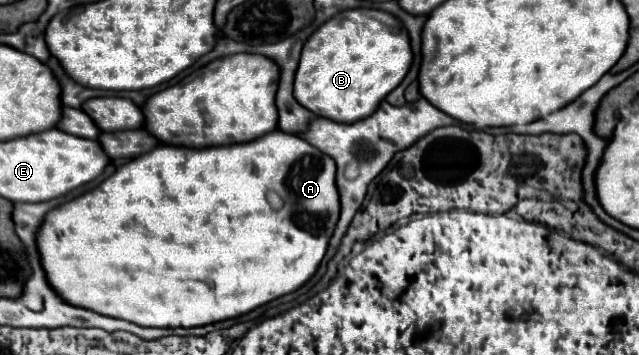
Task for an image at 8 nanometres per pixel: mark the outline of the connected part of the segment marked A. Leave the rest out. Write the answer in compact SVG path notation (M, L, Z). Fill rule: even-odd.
M274 130L260 136L258 140L232 146L216 148L182 148L182 146L158 146L144 156L132 158L128 164L120 166L112 176L108 176L94 190L84 192L82 196L64 202L62 206L52 208L44 216L40 232L36 232L36 246L40 248L40 264L48 276L48 284L56 288L58 296L68 298L70 304L80 304L82 308L92 308L92 312L104 312L106 316L116 316L144 328L196 328L228 318L242 316L262 304L268 304L288 292L293 292L310 280L322 262L328 240L334 232L334 226L340 216L340 196L336 192L336 164L312 148L298 136ZM268 194L276 194L280 206L272 206Z

